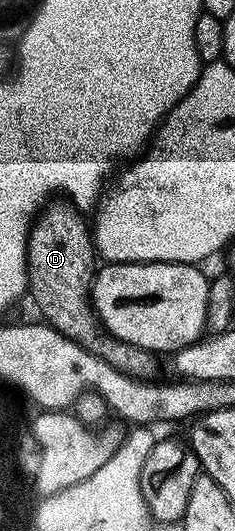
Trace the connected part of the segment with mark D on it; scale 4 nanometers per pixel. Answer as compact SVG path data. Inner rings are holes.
M63 202L48 205L34 219L27 235L25 271L29 294L31 292L35 297L46 324L59 330L64 338L73 339L88 354L105 360L105 364L112 366L118 374L140 380L154 379L156 355L152 351L122 342L103 329L90 299L93 271L97 266L93 234L88 223L87 226L83 223L84 215L75 206Z

